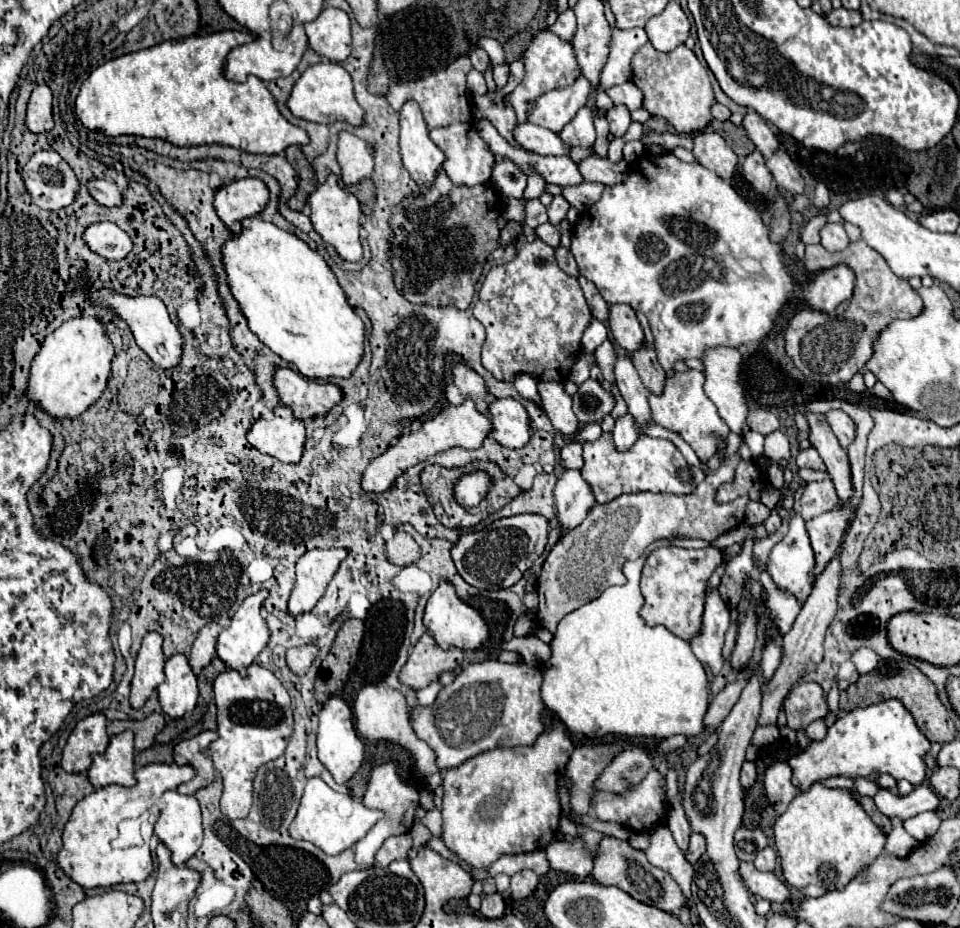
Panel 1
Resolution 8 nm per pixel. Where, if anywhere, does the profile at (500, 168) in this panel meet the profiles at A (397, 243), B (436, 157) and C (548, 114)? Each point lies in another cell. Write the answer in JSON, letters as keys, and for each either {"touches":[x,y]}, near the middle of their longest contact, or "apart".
{"A":{"touches":[497,190]},"B":"apart","C":"apart"}

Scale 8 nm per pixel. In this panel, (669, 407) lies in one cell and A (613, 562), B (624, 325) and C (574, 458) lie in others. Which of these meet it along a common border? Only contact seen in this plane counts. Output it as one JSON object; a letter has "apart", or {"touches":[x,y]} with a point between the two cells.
{"A":{"touches":[717,441]},"B":"apart","C":"apart"}

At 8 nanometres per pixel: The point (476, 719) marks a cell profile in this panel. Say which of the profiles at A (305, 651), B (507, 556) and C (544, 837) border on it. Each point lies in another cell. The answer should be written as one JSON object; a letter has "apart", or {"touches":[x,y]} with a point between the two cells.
{"A":"apart","B":"apart","C":{"touches":[491,749]}}

